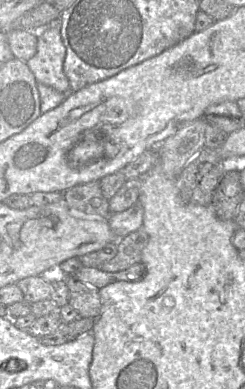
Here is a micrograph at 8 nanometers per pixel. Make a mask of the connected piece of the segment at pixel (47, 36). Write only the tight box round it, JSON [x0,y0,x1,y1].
[26,21,72,96]

